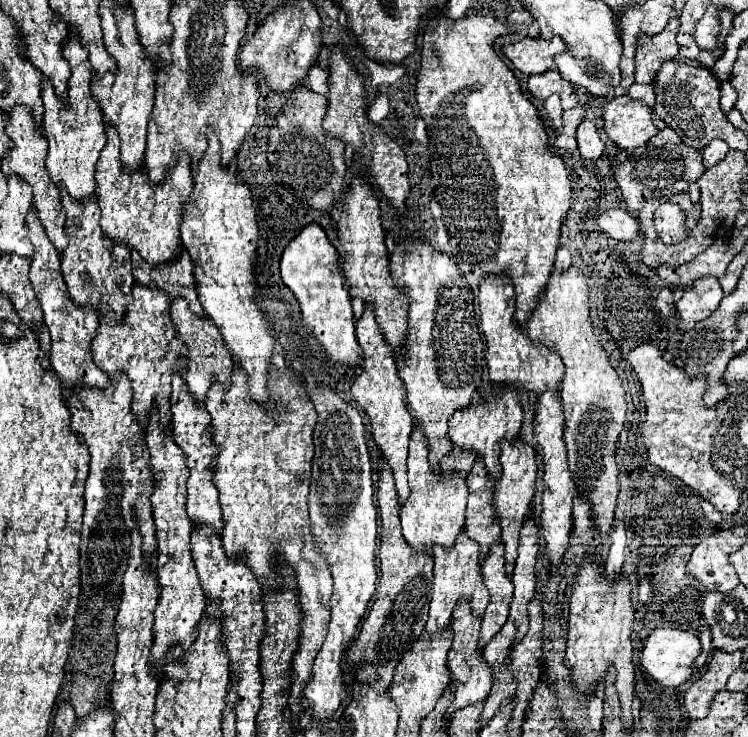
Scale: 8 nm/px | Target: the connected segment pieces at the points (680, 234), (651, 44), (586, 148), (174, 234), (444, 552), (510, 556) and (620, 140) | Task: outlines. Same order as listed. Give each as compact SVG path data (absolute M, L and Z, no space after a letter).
M663 203L655 211L655 229L659 233L661 240L667 242L680 242L687 237L687 227L685 227L687 213L673 203Z
M673 17L673 27L665 27L665 31L661 31L655 37L639 37L637 67L635 67L637 83L651 83L661 65L677 57L677 43L675 43L677 31L679 31L679 17Z
M583 121L579 125L577 141L579 141L579 153L585 159L599 159L605 151L605 143L601 141L597 125L593 121Z
M105 123L105 133L107 133L107 145L101 151L95 179L97 179L97 197L99 197L99 207L101 207L101 227L107 237L113 241L127 243L131 249L137 249L139 255L149 263L149 265L161 265L177 259L179 253L179 215L183 201L191 195L193 189L193 167L191 167L191 157L183 153L177 163L171 167L167 177L155 187L149 181L149 175L143 169L137 173L125 171L121 165L121 153L119 153L119 135L117 129L109 123Z
M459 533L455 539L455 545L449 549L443 549L439 545L433 547L433 557L435 557L435 569L433 569L433 599L431 599L431 609L429 609L429 621L425 625L427 631L443 629L451 621L451 613L461 597L469 599L471 609L475 615L483 615L485 607L489 603L489 591L485 587L483 575L481 575L481 563L479 563L479 543L471 541L467 533Z
M521 437L501 441L501 467L503 467L503 471L501 471L501 477L495 485L495 511L497 511L497 517L499 517L501 529L503 529L501 539L503 539L503 545L505 545L505 559L507 559L505 571L507 571L509 577L513 573L513 565L515 565L515 559L517 559L519 529L523 525L523 517L531 509L531 501L533 501L533 495L535 495L535 475L537 475L535 457L537 457L535 449L529 443L525 443Z
M629 95L613 97L603 107L605 133L627 153L643 147L659 129L653 123L653 109Z

